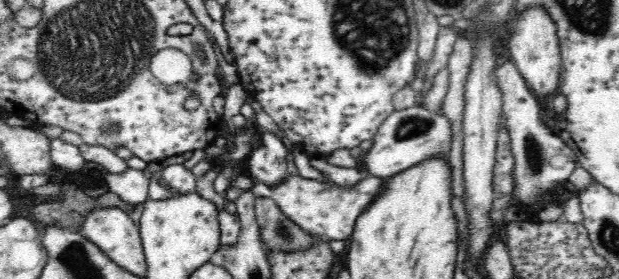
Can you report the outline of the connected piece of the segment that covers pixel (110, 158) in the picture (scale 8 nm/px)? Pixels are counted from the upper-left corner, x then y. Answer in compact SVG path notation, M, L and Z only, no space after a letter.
M64 130L60 136L62 139L78 146L81 156L87 163L101 164L108 173L121 173L127 169L123 158L117 156L114 151L104 146L89 146L85 144L79 134Z

